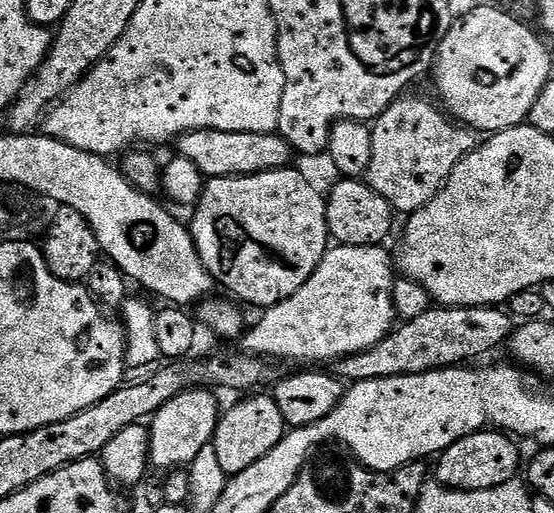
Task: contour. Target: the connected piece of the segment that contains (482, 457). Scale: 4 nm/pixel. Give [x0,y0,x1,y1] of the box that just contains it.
[436,430,523,492]

